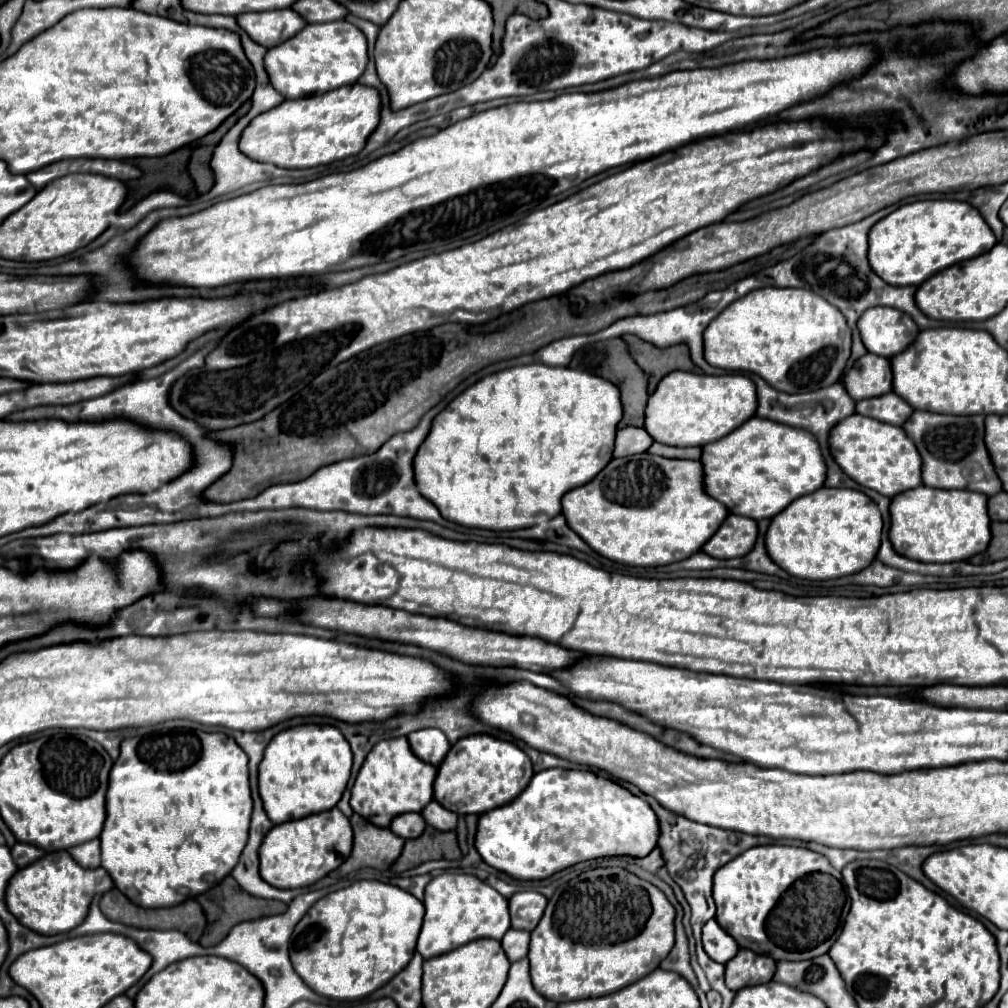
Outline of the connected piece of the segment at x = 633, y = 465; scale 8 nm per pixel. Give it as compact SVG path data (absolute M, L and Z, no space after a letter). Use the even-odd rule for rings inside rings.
M649 452L613 458L593 482L583 484L563 496L563 514L571 530L575 530L597 554L625 566L665 566L689 558L719 530L729 510L705 492L703 464L697 460L669 460Z

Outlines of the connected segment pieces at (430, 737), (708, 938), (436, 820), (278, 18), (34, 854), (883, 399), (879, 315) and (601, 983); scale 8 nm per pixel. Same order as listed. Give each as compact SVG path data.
M423 728L423 730L411 732L407 740L411 744L411 750L417 754L417 758L433 766L439 766L451 748L447 736L437 728Z
M709 920L703 926L703 946L705 946L707 956L721 964L731 960L739 950L737 942L715 920Z
M431 800L425 810L421 810L421 816L425 818L425 822L437 830L455 830L457 826L457 814L453 814L451 810L445 810L439 802Z
M271 10L271 12L249 12L237 16L239 26L261 46L273 48L287 38L293 38L305 28L305 18L295 10Z
M17 842L17 844L11 848L11 854L13 854L15 864L17 864L19 868L23 868L23 866L27 866L27 864L31 864L31 862L39 860L39 858L41 858L45 852L43 852L41 848L37 848L37 846Z
M895 392L877 396L877 398L867 398L857 402L857 414L893 424L893 426L903 426L909 420L909 414L913 414L913 408L899 398Z
M883 306L869 308L857 326L865 348L883 358L901 354L919 334L919 326L909 314Z
M613 866L613 868L591 868L579 874L577 878L569 880L567 884L555 890L555 894L547 902L541 922L531 932L529 960L531 960L531 980L535 990L553 1002L569 1002L569 1000L607 996L641 980L643 976L653 972L661 964L661 960L671 952L675 942L673 918L675 918L675 908L669 904L665 894L653 884L639 880L629 870Z

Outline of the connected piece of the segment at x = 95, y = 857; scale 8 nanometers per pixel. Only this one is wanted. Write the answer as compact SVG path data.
M89 840L85 844L73 846L67 850L77 862L81 862L83 868L99 868L101 858L99 858L99 840Z

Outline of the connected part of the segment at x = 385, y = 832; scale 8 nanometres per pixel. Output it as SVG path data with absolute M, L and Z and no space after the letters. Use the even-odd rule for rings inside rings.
M359 814L351 816L351 826L353 826L355 842L351 856L343 864L345 872L353 872L365 866L385 870L401 854L405 840L395 836L389 828L373 826L369 820L361 818Z

